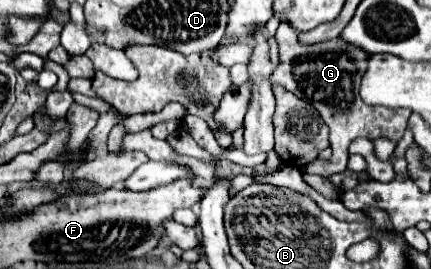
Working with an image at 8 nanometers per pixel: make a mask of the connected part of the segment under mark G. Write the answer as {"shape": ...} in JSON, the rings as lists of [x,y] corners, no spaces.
{"shape":[[[282,21],[276,31],[276,41],[280,45],[280,65],[270,75],[272,85],[280,85],[296,97],[308,101],[330,127],[330,147],[332,161],[326,167],[326,175],[340,173],[348,163],[348,147],[356,137],[366,137],[370,141],[378,137],[390,139],[394,145],[402,139],[406,131],[406,119],[412,111],[406,109],[388,109],[388,107],[370,107],[362,103],[358,95],[362,71],[366,71],[364,59],[368,53],[362,49],[350,47],[340,39],[332,39],[326,43],[316,43],[314,47],[300,45],[296,39],[296,31],[288,21]]]}

